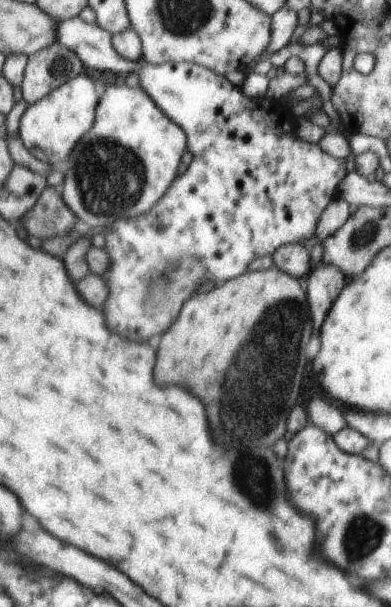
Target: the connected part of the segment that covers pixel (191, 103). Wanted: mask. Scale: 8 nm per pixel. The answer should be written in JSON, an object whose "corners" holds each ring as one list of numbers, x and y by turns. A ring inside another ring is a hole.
{"corners":[[79,16,74,19,62,19,60,27,58,27,58,42,70,49,73,49,85,62,88,69,96,69,96,71,112,71,116,75,128,76,130,73,137,73,142,89,153,98,153,101,178,125,188,137,188,151,192,153,192,160,184,174,178,176,172,183,172,187,160,201,149,212,142,213,138,217,122,218,116,223,109,224,104,231,105,245,104,251,110,257,110,267,102,277,106,277,108,285,110,285,110,297,106,301,104,313,106,313,106,321,110,321,110,329,114,329,118,335,126,335,130,339,150,339,156,335,168,332,169,328,177,321,181,315,181,309,184,305,196,295,200,285,207,281,213,283,221,283,228,280,236,279,244,274,248,265,265,255,273,255,278,248,284,247,289,243,305,243,306,240,312,239,316,235,321,216,329,207,330,201,334,199,336,191,338,191,338,183,344,179,346,175,346,163,343,159,332,157,326,153,319,143,302,143,300,139,294,137,294,117,290,117,290,106,287,106,281,99,246,99,246,95,242,91,238,91,239,87,234,87,229,79,222,74,214,73,214,70,206,69,195,63,179,63,164,62,152,65,150,62,128,61,122,57,117,48,112,44,112,36,106,33,105,29,99,23,86,23]]}

